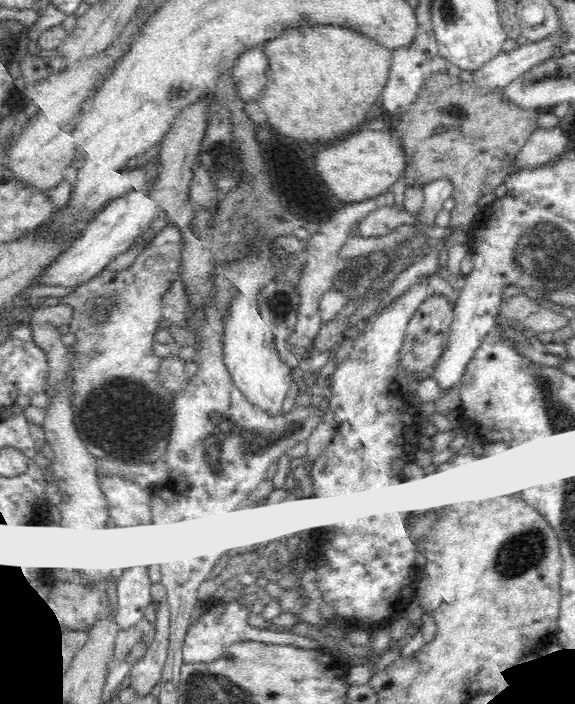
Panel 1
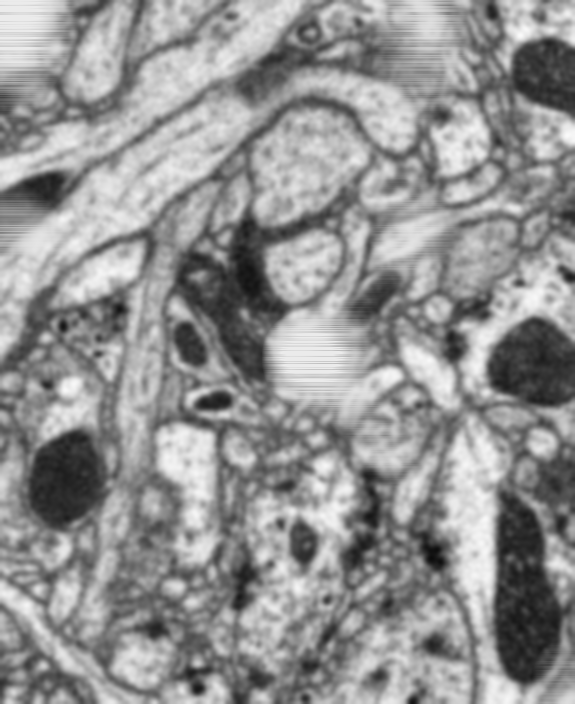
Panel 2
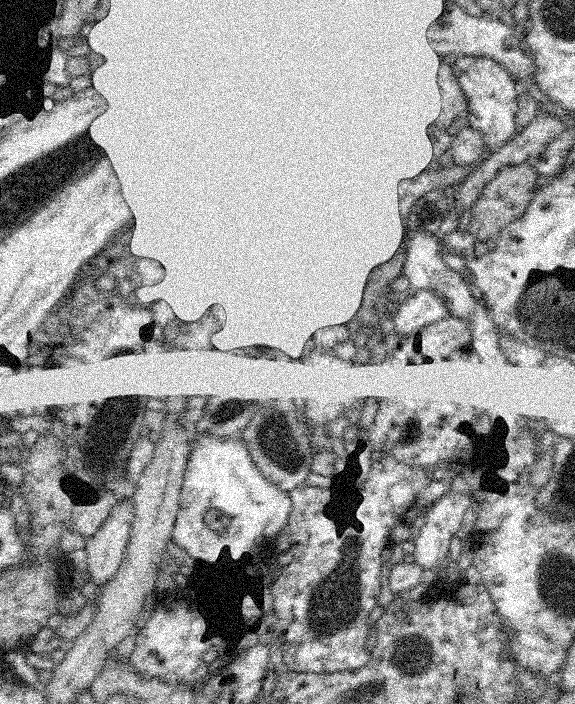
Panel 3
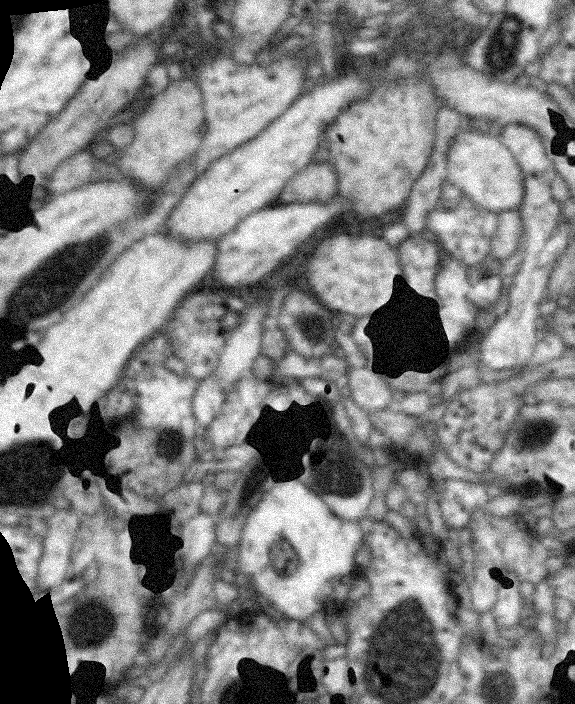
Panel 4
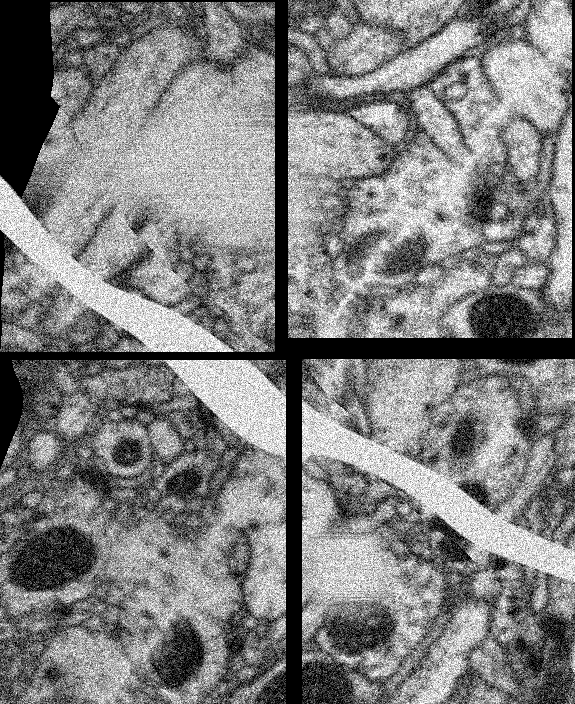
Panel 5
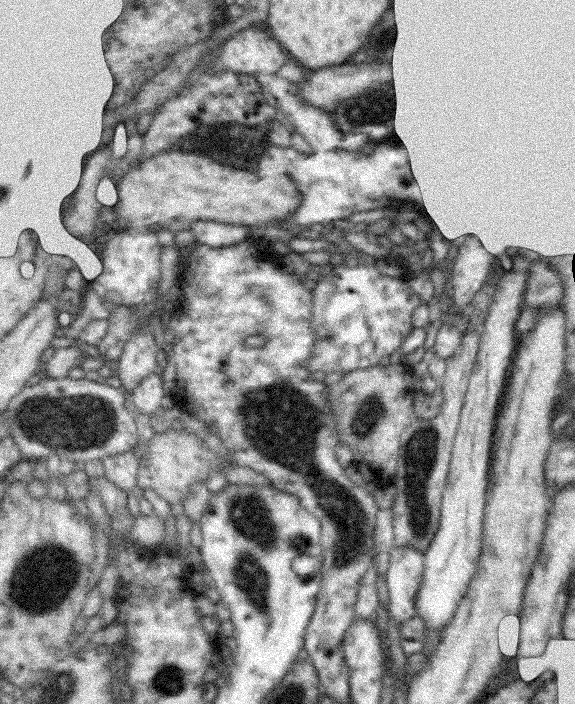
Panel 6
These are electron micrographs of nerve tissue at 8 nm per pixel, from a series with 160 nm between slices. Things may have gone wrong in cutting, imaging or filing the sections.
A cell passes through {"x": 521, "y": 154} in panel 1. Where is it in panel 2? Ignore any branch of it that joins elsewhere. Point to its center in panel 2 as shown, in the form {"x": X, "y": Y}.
{"x": 532, "y": 230}

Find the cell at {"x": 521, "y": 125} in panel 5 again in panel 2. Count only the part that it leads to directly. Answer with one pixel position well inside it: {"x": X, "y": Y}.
{"x": 464, "y": 191}

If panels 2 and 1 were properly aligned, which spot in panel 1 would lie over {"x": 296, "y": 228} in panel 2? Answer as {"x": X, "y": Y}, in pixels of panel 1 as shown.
{"x": 328, "y": 124}

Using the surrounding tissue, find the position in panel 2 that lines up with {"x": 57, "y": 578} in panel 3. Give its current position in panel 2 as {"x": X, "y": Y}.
{"x": 23, "y": 594}

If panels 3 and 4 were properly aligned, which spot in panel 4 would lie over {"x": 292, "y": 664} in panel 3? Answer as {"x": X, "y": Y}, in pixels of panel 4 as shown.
{"x": 368, "y": 702}

